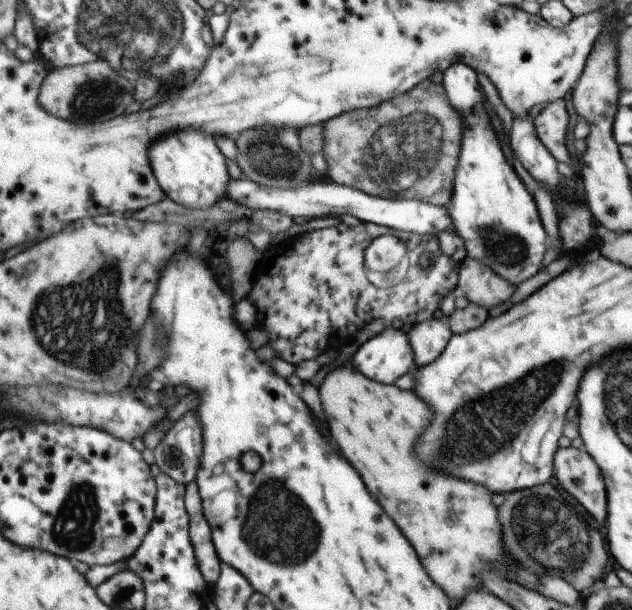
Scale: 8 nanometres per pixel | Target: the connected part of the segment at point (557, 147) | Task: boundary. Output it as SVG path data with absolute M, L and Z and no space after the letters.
M563 100L547 103L541 111L531 119L536 136L555 160L569 163L569 156L565 150L565 132L567 132L567 112Z

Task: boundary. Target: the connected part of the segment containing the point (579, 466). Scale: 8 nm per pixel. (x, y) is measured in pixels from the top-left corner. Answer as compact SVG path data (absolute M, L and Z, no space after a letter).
M559 447L557 454L554 456L554 467L555 482L559 483L568 492L569 499L581 504L591 516L595 516L595 520L605 520L607 501L604 478L589 455L579 448Z

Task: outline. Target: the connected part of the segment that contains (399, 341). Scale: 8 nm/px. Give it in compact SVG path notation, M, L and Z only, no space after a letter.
M394 326L367 339L354 351L351 367L371 380L391 385L399 376L415 368L407 333Z

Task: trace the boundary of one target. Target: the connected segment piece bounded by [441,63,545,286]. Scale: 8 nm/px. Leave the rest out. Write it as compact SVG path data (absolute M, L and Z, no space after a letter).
M455 63L442 72L441 83L446 88L447 100L462 117L462 142L454 168L453 194L449 206L445 207L450 218L450 230L462 238L467 257L517 286L533 277L545 254L545 232L535 202L501 150L483 107L484 94L474 69Z

